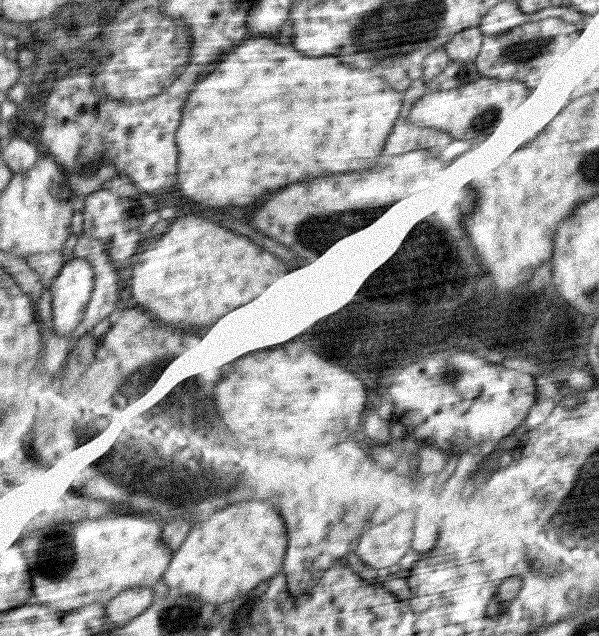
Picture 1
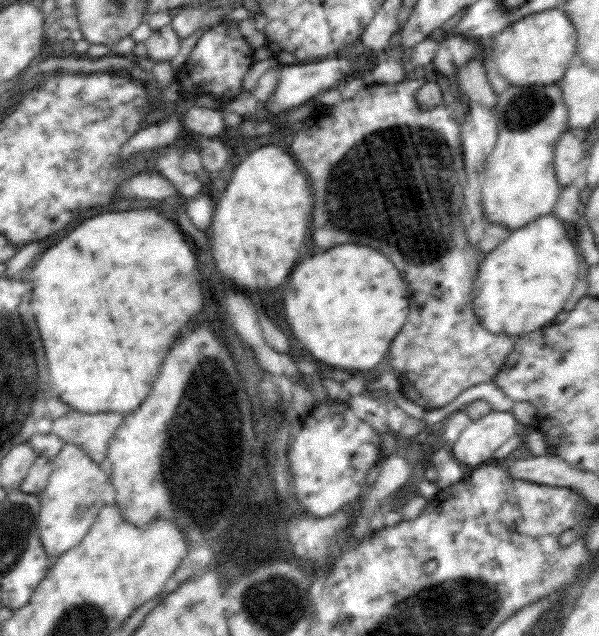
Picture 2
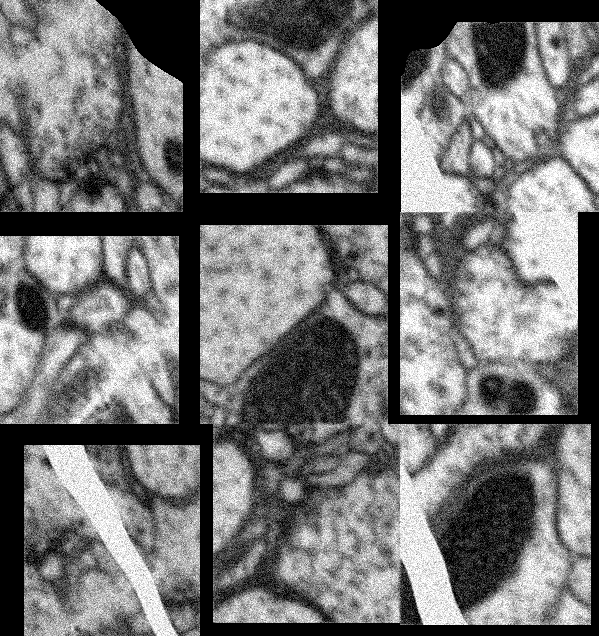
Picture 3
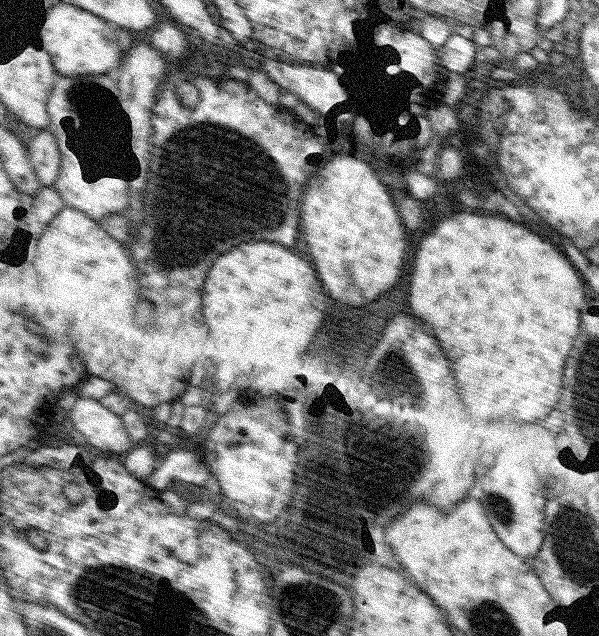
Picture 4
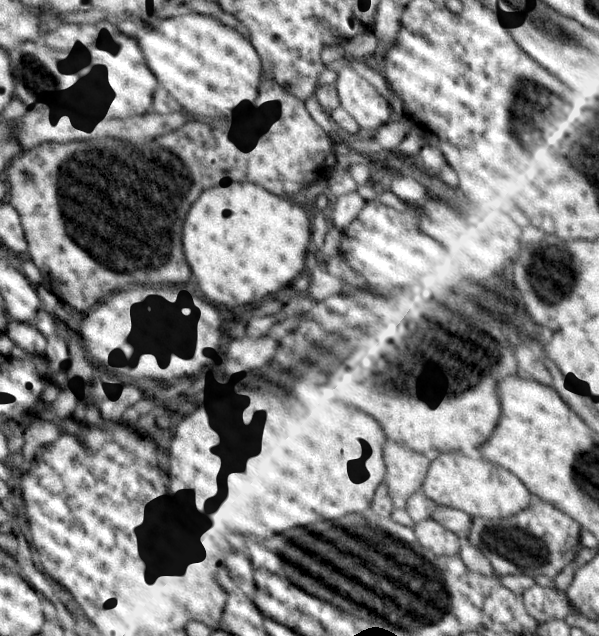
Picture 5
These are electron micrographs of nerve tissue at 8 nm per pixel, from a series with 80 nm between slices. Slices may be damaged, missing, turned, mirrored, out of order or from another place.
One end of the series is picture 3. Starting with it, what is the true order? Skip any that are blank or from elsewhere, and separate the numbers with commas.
3, 5, 2, 4, 1

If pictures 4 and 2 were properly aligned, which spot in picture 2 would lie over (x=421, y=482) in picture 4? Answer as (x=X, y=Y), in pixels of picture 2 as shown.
(x=163, y=481)

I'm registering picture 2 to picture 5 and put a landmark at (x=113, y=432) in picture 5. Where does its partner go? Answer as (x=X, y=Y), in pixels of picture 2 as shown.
(x=170, y=163)

